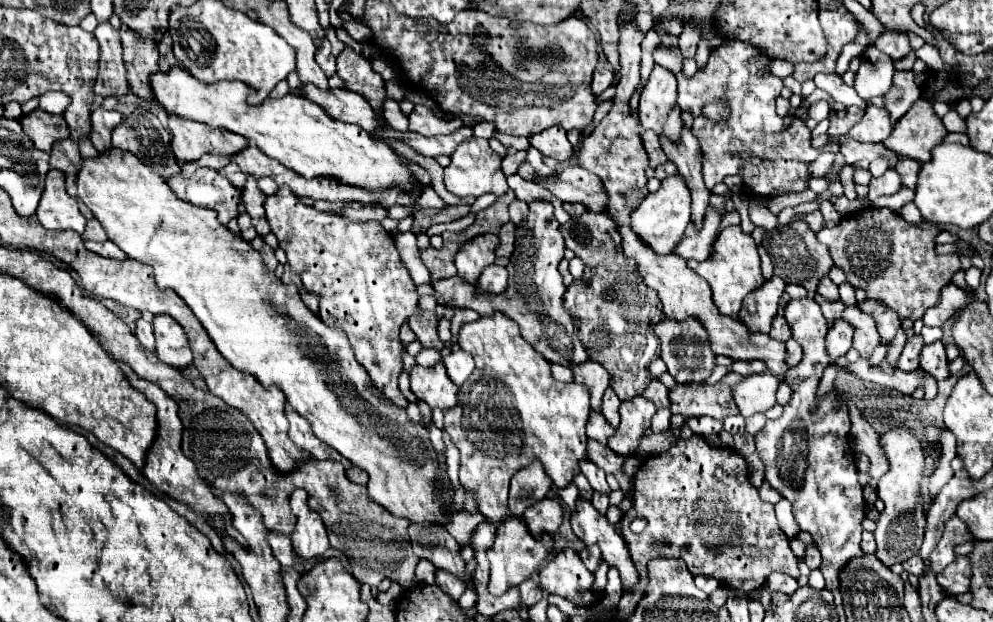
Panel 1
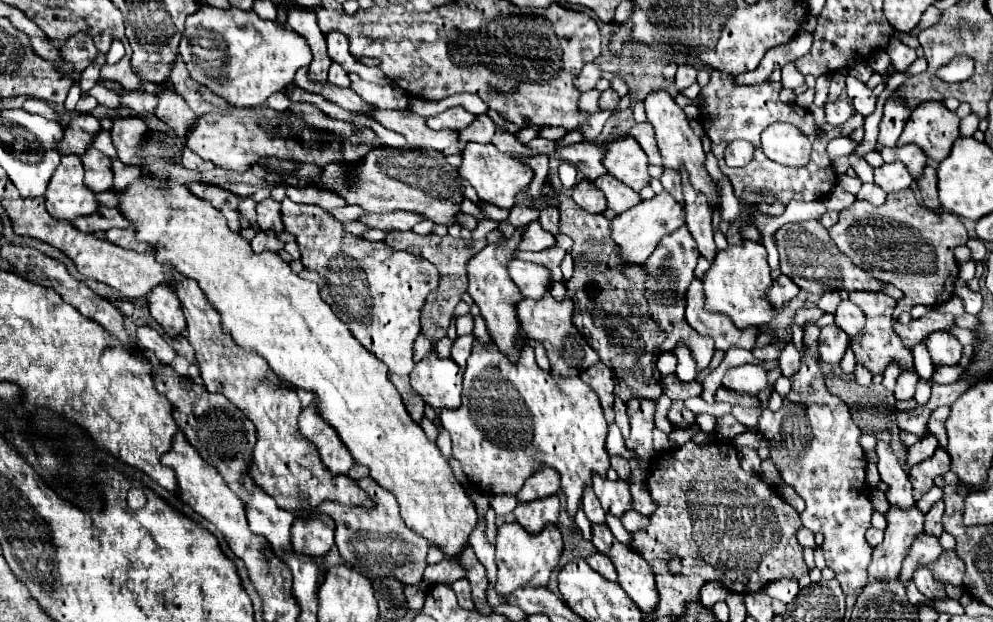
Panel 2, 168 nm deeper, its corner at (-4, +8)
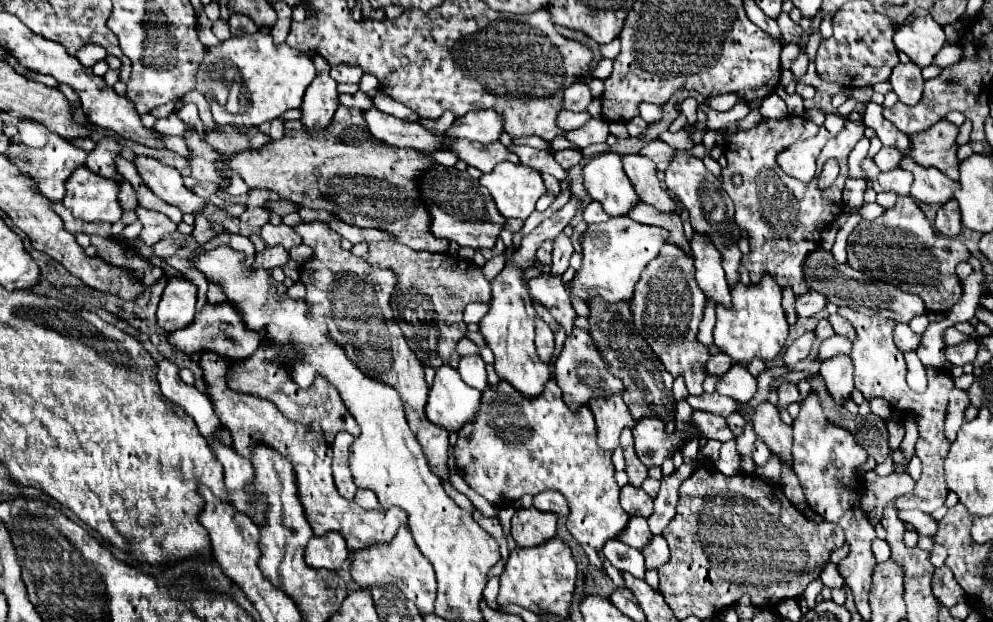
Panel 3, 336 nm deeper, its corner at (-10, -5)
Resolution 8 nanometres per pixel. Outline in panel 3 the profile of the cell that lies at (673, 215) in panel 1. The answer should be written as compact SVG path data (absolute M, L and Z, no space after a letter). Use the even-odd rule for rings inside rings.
M612 217L606 223L588 225L582 241L582 267L572 279L572 295L584 303L596 295L600 295L602 301L610 305L630 301L640 273L658 255L660 247L666 243L666 237L668 233L660 227L642 225L628 217Z

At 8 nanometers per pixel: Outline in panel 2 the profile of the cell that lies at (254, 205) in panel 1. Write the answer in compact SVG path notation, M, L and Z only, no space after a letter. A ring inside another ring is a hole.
M266 198L262 202L256 204L256 212L258 212L258 226L260 230L274 230L274 232L282 232L282 220L280 220L280 202Z

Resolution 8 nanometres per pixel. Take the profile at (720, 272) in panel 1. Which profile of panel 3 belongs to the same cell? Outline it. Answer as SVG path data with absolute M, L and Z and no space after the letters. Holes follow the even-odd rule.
M764 275L758 285L744 287L738 283L732 289L732 309L718 307L716 309L716 327L714 327L714 345L720 353L726 353L734 363L750 363L754 357L762 361L776 359L786 343L788 337L788 323L782 311L782 289L778 283Z

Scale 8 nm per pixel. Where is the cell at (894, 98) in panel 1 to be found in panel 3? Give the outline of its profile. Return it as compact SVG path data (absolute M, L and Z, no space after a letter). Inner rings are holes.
M882 147L882 151L874 155L874 163L880 171L890 171L896 167L896 163L900 163L900 151L894 147Z

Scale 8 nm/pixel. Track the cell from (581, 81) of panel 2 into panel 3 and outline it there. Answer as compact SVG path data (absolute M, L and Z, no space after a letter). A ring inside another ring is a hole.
M574 83L570 87L564 89L564 109L570 109L570 111L586 111L586 105L592 101L592 95L590 95L590 89L586 83Z

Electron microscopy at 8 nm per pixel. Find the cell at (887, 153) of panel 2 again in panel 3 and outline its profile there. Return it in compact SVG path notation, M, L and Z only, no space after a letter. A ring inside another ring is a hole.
M902 159L900 167L908 169L914 175L914 191L918 189L918 195L914 195L914 199L918 199L922 203L944 205L944 203L948 203L948 199L954 197L956 187L960 187L956 181L948 179L938 169L920 167L912 159Z

